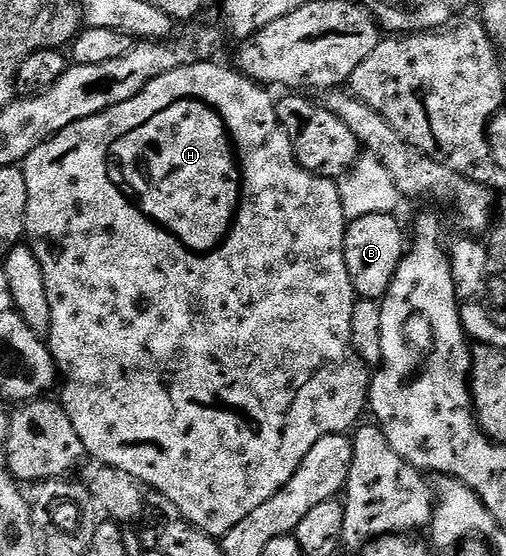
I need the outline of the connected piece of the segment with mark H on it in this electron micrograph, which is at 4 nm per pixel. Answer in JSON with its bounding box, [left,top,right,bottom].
[21,59,372,539]

